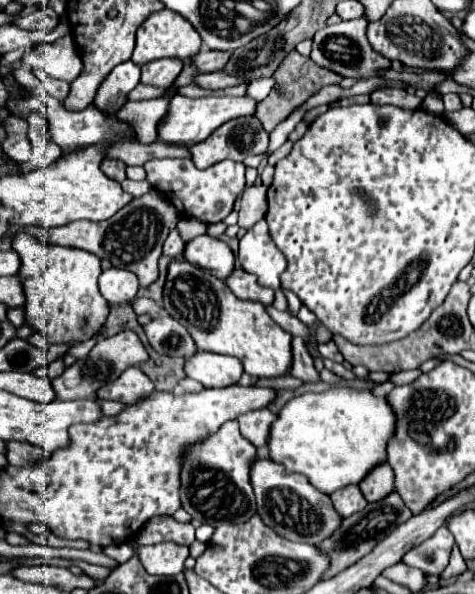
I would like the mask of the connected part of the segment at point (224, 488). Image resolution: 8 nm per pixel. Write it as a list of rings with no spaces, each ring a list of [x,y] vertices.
[[[235,420],[225,422],[217,434],[211,434],[205,442],[195,444],[183,460],[181,470],[181,504],[201,524],[213,528],[223,524],[239,524],[249,520],[257,512],[253,486],[249,482],[251,464],[257,460],[257,448],[241,438],[239,424]]]

